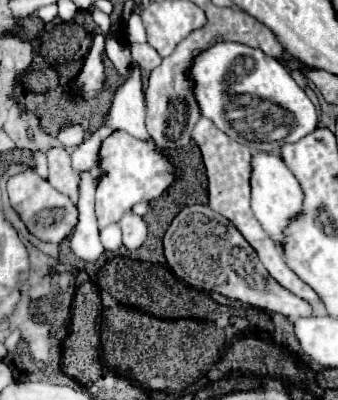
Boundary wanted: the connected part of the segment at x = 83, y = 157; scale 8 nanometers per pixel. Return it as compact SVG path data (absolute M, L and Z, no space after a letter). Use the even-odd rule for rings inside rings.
M102 130L86 134L82 144L78 148L74 148L74 152L72 152L72 166L74 166L76 172L94 168L98 164L98 146L100 146L100 142L102 142L102 138L106 134L108 132L102 132Z

